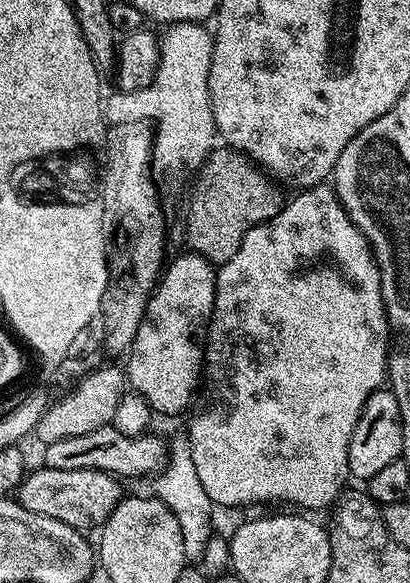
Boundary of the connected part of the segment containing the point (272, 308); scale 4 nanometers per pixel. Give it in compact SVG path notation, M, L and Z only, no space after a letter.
M329 184L313 185L311 189L303 189L293 195L295 197L291 201L289 198L276 216L256 227L252 227L252 231L248 231L248 235L244 235L244 243L240 243L240 251L236 251L236 255L232 255L232 259L228 259L224 264L217 266L216 269L218 275L216 279L216 299L214 300L214 317L210 321L206 334L204 380L201 382L196 404L189 414L189 417L191 417L188 436L192 447L192 463L196 463L196 475L200 475L200 483L204 483L204 491L208 495L208 499L212 499L215 506L218 507L222 507L222 505L262 505L265 501L287 501L290 505L299 505L302 508L299 510L302 511L314 511L310 509L329 510L334 502L341 497L342 490L347 488L348 482L351 480L350 468L348 467L348 443L352 439L352 431L356 431L356 423L364 411L364 403L368 399L368 395L372 395L376 390L383 388L384 382L387 380L388 348L386 349L386 344L389 343L390 337L392 338L392 330L390 321L386 318L386 308L382 298L382 272L379 271L378 261L370 250L369 241L360 232L356 223L346 214L340 199L334 194L334 190Z

